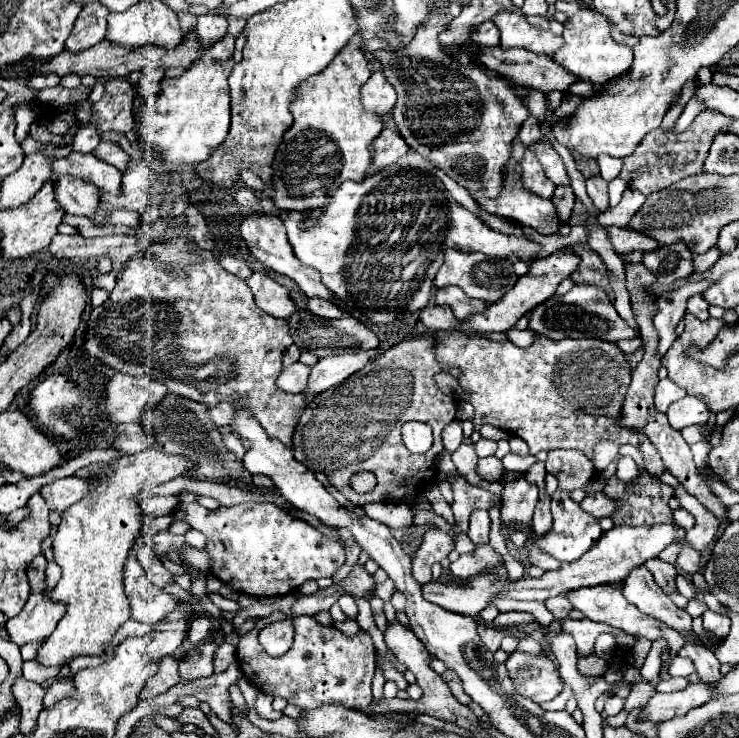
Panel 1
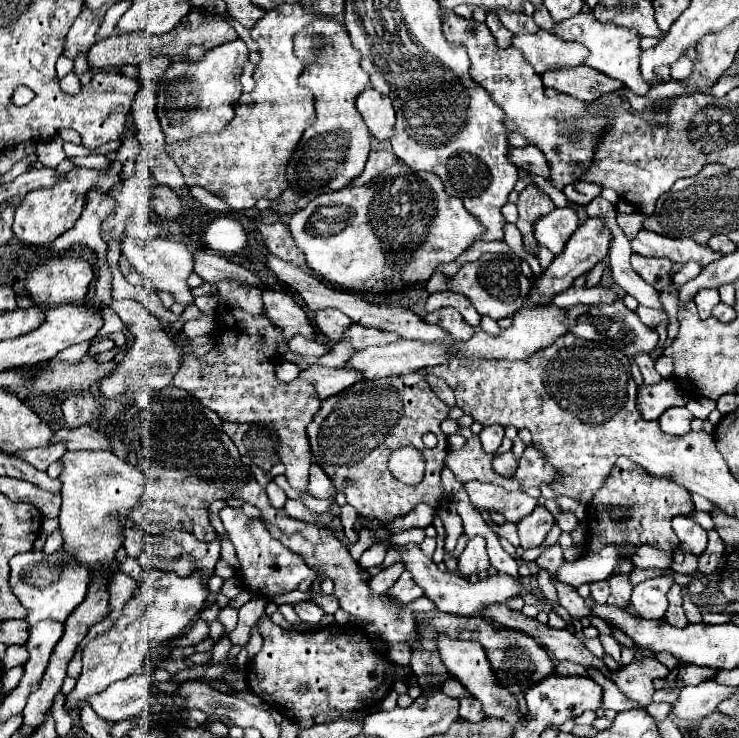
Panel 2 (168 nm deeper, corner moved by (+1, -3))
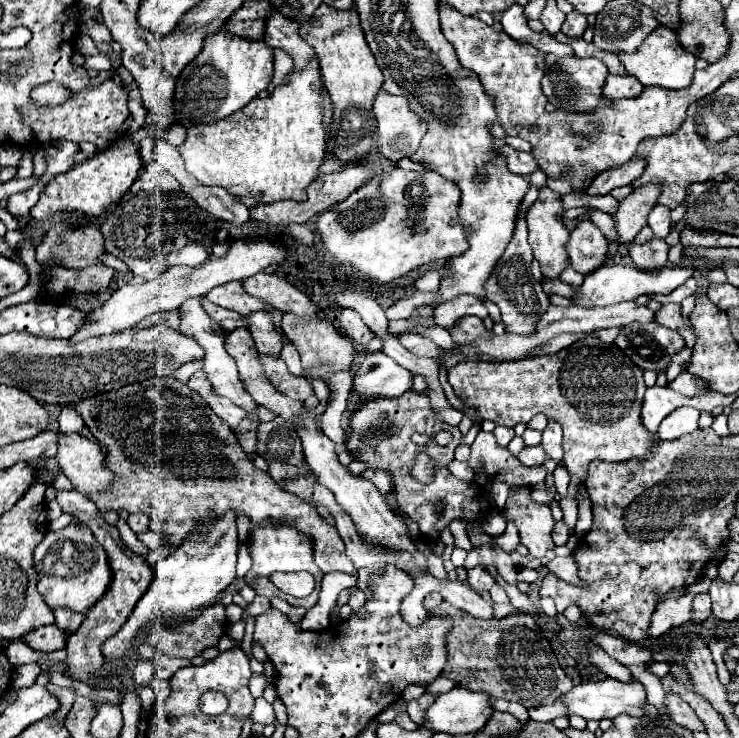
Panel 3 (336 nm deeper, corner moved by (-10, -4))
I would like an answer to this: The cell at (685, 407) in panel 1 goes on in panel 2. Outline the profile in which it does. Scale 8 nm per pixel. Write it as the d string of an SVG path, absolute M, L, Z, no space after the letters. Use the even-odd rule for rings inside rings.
M671 407L669 411L665 411L665 415L661 415L659 427L667 435L681 437L681 435L687 435L691 431L691 427L689 427L691 419L693 419L693 415L689 413L687 407Z

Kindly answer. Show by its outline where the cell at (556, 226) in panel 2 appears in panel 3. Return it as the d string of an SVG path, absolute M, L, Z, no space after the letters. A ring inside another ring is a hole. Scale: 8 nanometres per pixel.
M578 216L574 218L574 228L570 230L566 252L574 270L578 270L580 274L588 274L604 264L608 254L608 240L596 224Z

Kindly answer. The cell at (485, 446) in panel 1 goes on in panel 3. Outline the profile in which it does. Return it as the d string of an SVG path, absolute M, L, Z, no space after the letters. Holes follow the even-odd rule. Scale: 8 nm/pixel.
M496 426L494 428L494 436L496 436L496 442L500 446L508 446L508 442L514 438L514 430L508 428L508 426Z

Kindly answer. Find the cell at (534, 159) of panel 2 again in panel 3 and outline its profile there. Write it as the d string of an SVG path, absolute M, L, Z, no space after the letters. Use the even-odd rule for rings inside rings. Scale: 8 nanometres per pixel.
M498 146L498 150L502 154L506 154L506 158L508 158L508 170L510 172L522 174L522 176L530 176L534 170L538 170L538 162L536 162L536 156L532 156L532 152L514 150L510 146Z

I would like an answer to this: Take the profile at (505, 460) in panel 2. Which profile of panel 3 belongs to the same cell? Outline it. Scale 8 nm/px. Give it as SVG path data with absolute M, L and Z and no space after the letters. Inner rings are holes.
M534 446L534 448L524 448L520 454L518 454L518 460L524 464L524 466L540 466L544 460L546 460L546 456L544 456L544 452L542 452L542 448L540 446Z

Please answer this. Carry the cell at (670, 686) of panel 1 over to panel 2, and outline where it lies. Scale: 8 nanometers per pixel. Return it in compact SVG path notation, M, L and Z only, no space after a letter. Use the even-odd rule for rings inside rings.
M662 702L660 704L651 703L651 705L647 706L647 711L650 715L652 715L656 721L662 721L669 715L671 709L671 705L666 702Z

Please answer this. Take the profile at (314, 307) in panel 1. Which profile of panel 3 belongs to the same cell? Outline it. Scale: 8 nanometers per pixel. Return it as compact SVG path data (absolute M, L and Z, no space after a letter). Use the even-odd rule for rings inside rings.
M342 308L338 312L338 326L342 328L342 332L354 342L354 344L368 344L374 334L370 332L370 328L362 322L360 314L354 312L354 310L348 310L348 308Z

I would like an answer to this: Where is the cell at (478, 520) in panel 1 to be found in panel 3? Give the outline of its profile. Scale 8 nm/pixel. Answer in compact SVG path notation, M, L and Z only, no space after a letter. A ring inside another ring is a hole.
M476 566L468 570L468 584L472 590L482 592L482 590L490 590L496 584L496 580L488 574L488 570L484 570L482 566Z

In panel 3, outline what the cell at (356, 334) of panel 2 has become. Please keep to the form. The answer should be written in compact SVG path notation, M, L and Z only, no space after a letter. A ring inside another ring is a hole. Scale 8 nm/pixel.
M400 334L398 338L404 344L404 348L408 348L416 356L428 356L428 358L440 356L440 348L428 338L422 338L418 334Z

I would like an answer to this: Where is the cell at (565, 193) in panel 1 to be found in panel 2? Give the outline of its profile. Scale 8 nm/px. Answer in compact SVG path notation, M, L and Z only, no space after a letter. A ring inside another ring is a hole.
M577 181L577 183L571 183L569 187L565 187L563 193L567 195L567 199L569 199L571 203L587 205L587 203L591 203L591 201L601 193L601 187L599 187L597 183Z

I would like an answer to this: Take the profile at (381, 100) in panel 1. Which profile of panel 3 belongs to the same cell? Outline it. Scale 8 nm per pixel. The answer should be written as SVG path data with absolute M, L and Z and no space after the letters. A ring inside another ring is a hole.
M380 92L374 100L372 112L378 122L378 150L384 158L398 162L416 152L426 132L426 124L412 114L406 98Z

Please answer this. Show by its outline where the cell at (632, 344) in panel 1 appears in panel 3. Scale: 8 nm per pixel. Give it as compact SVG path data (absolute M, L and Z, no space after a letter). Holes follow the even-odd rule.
M682 372L676 380L672 380L668 384L672 390L680 392L680 394L688 394L688 396L698 396L698 394L706 394L708 392L708 386L704 384L704 380L692 376L690 372Z

